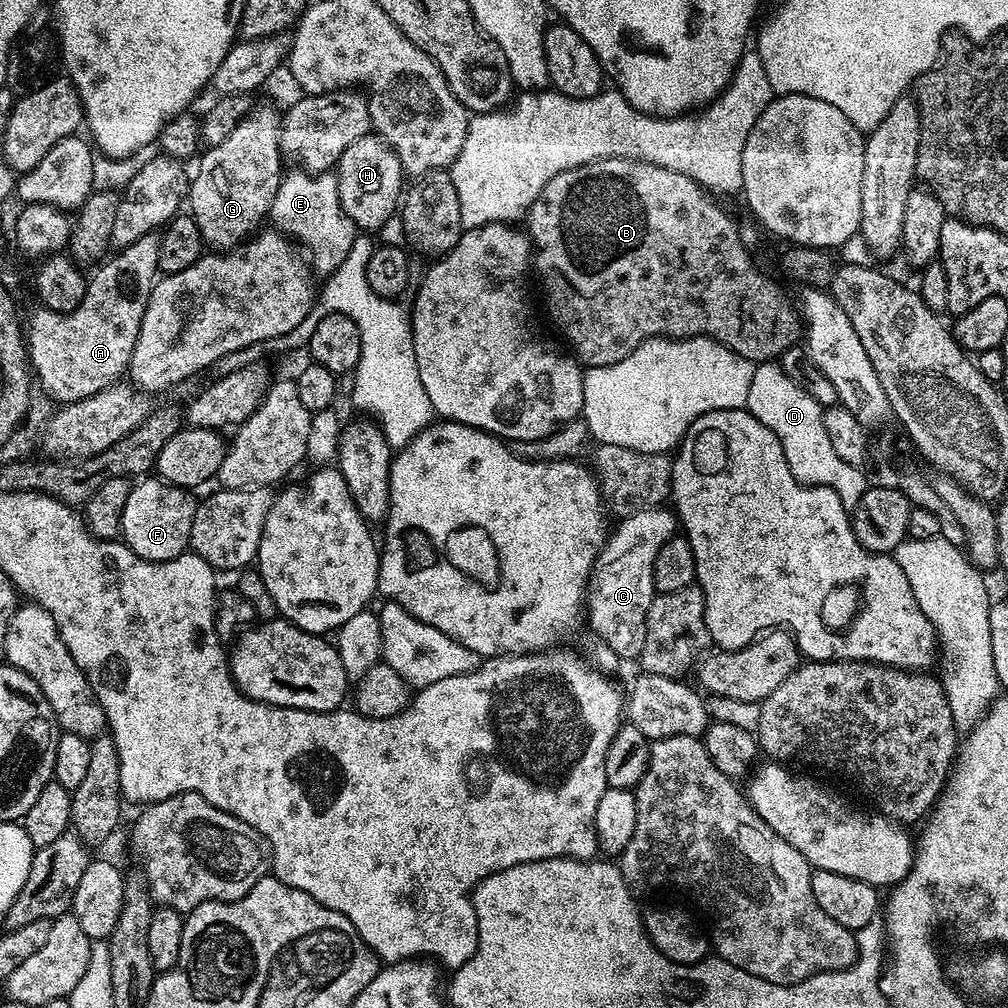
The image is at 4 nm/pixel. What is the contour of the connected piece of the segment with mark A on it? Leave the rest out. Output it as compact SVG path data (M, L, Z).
M153 234L138 238L138 242L119 249L115 253L117 256L109 255L95 269L97 270L96 277L93 275L89 279L86 298L82 298L79 308L72 312L55 312L40 306L33 314L32 321L30 319L27 321L26 339L28 355L32 361L32 371L39 387L43 388L53 401L60 404L73 404L82 398L90 398L98 394L98 390L117 383L127 373L128 363L134 354L134 346L138 342L144 311L160 272L159 246L159 235Z

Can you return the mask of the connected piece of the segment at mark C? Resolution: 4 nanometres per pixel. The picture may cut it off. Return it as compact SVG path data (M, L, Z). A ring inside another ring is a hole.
M657 506L655 508L643 508L634 514L623 517L619 521L620 524L611 529L608 539L605 541L604 548L600 551L596 564L592 567L592 578L588 582L588 590L586 593L586 624L592 627L592 632L599 638L602 643L610 650L614 650L614 654L621 661L632 660L632 662L639 661L642 654L642 646L646 646L646 614L650 610L650 602L658 595L656 587L654 586L654 558L658 558L658 550L662 550L662 546L666 546L666 542L670 542L670 538L674 538L678 534L678 521L675 511L668 506Z

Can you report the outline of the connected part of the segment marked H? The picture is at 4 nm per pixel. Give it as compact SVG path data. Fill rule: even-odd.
M369 134L354 138L354 142L350 142L346 150L342 150L334 171L339 201L357 229L364 232L378 230L391 217L395 217L402 198L402 189L405 187L406 173L398 162L396 151L381 136Z

